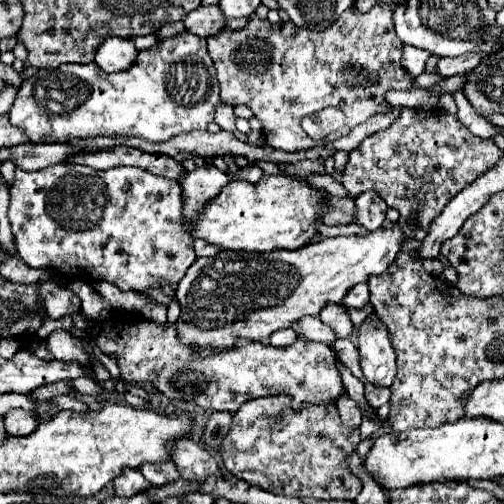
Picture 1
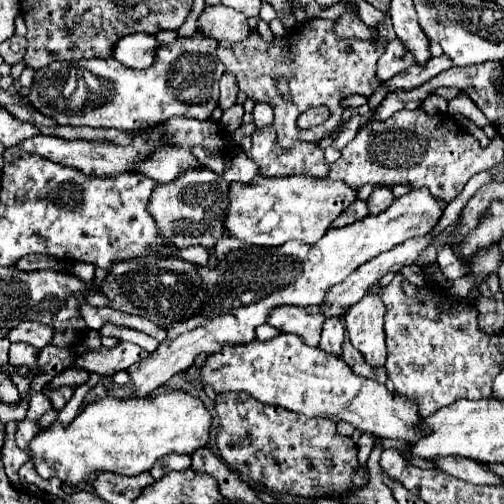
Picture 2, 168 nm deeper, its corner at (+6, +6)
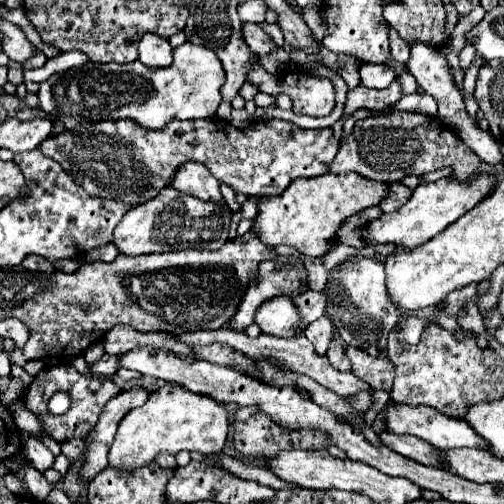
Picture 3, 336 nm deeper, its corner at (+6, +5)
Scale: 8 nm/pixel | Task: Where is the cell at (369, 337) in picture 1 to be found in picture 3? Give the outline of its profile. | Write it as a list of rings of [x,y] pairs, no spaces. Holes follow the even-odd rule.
[[[349,257],[339,265],[339,271],[331,271],[325,285],[327,315],[335,325],[337,335],[353,347],[365,349],[371,357],[387,355],[387,337],[397,323],[399,315],[385,291],[383,263],[369,257]]]

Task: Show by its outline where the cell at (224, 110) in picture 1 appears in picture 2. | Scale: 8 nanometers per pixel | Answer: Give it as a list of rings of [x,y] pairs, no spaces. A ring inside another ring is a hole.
[[[223,74],[223,76],[221,76],[221,96],[219,96],[219,108],[221,108],[223,112],[229,110],[229,108],[235,104],[237,92],[239,92],[239,88],[237,88],[237,82],[233,80],[233,76]]]

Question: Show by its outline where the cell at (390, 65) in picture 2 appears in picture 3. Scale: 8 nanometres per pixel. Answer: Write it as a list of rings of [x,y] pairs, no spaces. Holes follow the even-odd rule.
[[[363,63],[361,65],[361,85],[371,87],[371,89],[385,89],[391,85],[395,79],[395,69],[391,65],[371,65]]]

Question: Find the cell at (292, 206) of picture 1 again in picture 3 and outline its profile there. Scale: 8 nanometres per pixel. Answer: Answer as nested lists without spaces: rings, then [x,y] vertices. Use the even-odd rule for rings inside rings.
[[[325,173],[311,179],[297,179],[281,197],[267,197],[259,201],[259,215],[255,217],[253,231],[259,233],[265,245],[289,245],[307,257],[321,257],[337,245],[337,231],[351,215],[379,205],[387,195],[387,183],[377,183],[357,173]]]

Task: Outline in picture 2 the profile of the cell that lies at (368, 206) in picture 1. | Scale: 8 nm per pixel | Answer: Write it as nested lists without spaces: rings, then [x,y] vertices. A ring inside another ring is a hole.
[[[379,186],[371,192],[371,196],[367,198],[367,208],[369,208],[369,214],[379,214],[383,212],[385,208],[389,208],[389,204],[393,202],[393,194],[391,194],[391,188],[385,188],[385,186]]]

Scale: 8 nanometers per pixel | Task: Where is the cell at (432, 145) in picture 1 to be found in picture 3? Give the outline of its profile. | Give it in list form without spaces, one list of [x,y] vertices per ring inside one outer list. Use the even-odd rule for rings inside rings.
[[[393,111],[385,117],[367,117],[357,121],[353,133],[341,141],[339,153],[329,169],[333,173],[355,171],[367,179],[395,183],[405,175],[425,175],[441,167],[453,167],[453,177],[467,181],[479,171],[481,159],[453,135],[453,131],[439,119],[419,115],[413,111]]]

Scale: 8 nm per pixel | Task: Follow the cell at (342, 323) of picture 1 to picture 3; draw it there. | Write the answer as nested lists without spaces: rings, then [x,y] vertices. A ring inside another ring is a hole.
[[[337,339],[331,341],[329,351],[327,351],[327,359],[329,359],[329,363],[331,363],[337,371],[351,371],[351,363],[349,363],[349,359],[345,357],[343,345],[341,345]]]

